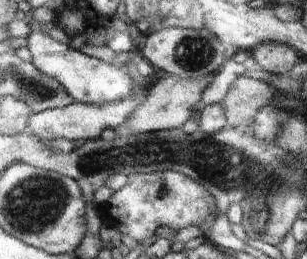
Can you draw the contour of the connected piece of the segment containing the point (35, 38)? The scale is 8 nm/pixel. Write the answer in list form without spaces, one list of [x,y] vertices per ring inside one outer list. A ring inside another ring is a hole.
[[[28,19],[28,24],[32,28],[32,33],[26,37],[27,49],[32,57],[31,62],[37,66],[37,69],[64,85],[75,101],[101,105],[124,99],[141,90],[142,87],[131,80],[122,69],[51,38],[36,19]]]

